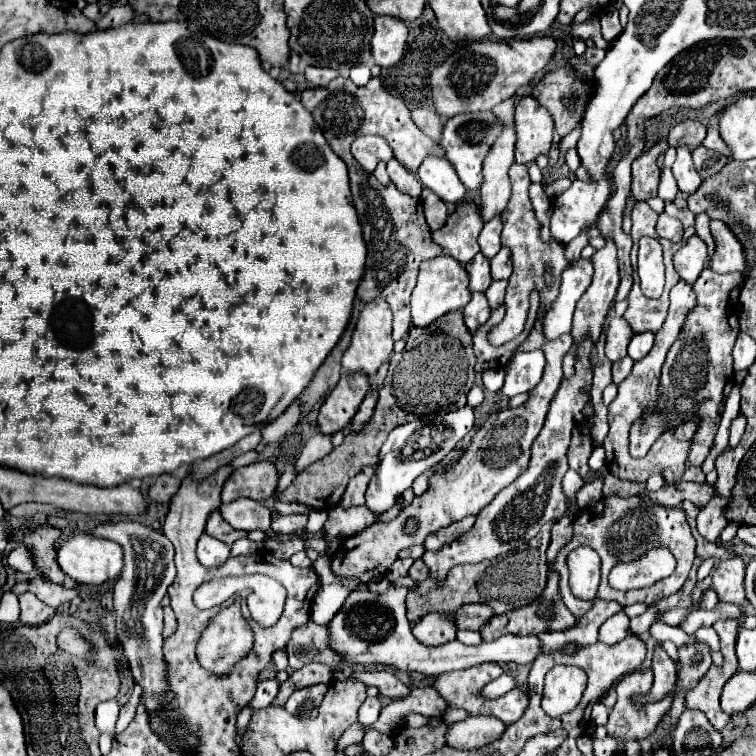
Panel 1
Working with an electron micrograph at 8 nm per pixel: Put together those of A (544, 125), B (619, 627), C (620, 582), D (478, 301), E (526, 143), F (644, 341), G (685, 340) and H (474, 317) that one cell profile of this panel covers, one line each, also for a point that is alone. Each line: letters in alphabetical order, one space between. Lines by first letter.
A E
B
C
D H
F
G

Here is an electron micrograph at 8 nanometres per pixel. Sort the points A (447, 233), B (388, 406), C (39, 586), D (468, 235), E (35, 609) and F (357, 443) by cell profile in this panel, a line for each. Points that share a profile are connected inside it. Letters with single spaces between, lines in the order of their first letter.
A D
B F
C
E

